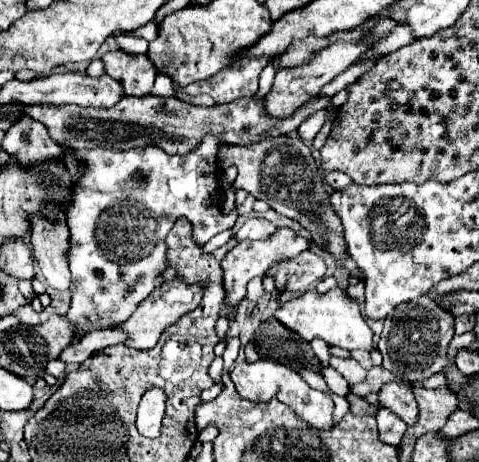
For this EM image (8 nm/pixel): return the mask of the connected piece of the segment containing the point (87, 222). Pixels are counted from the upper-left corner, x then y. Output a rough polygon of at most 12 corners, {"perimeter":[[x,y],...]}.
{"perimeter":[[217,148],[71,152],[67,318],[127,320],[163,282],[165,236],[219,210]]}

